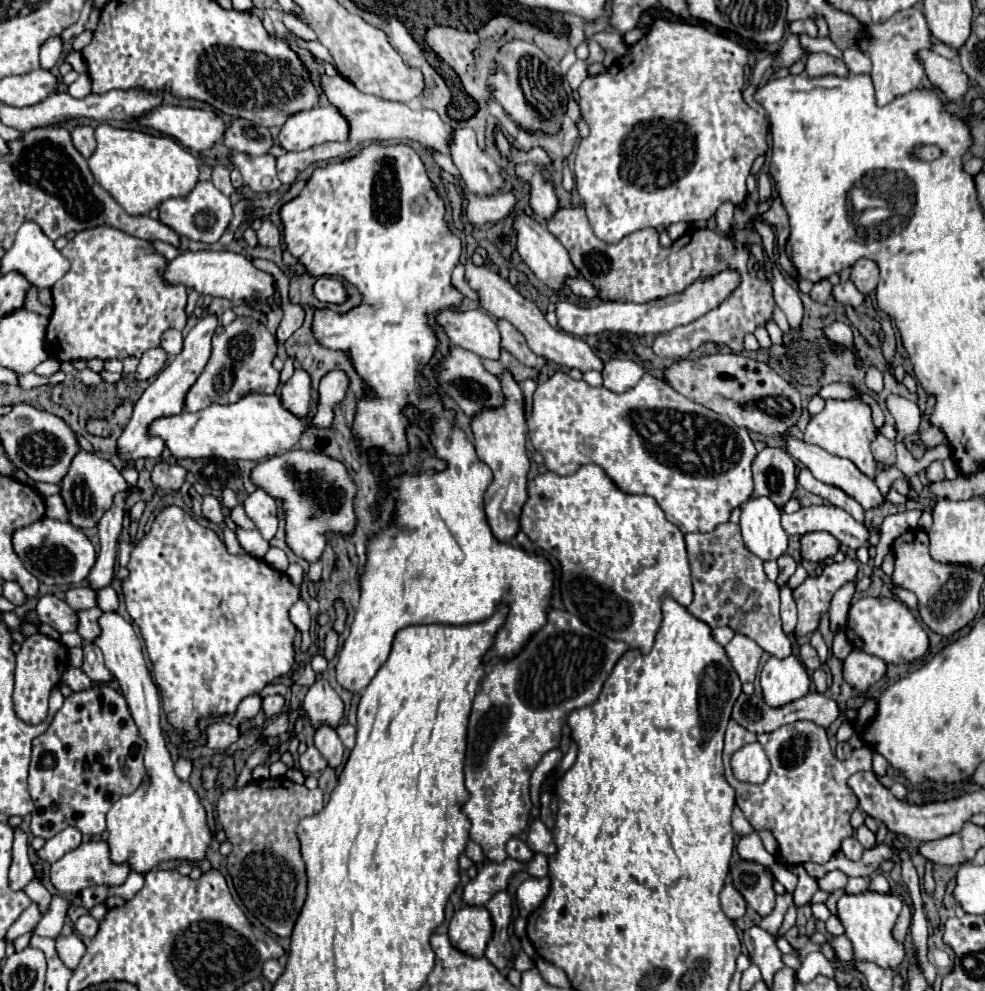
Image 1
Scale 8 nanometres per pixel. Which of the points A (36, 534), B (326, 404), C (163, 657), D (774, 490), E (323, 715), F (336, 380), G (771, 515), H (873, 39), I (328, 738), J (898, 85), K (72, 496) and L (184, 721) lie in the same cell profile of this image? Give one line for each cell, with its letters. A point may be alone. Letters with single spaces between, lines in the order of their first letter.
A
B F
C L
D
E
G
H J
I
K

